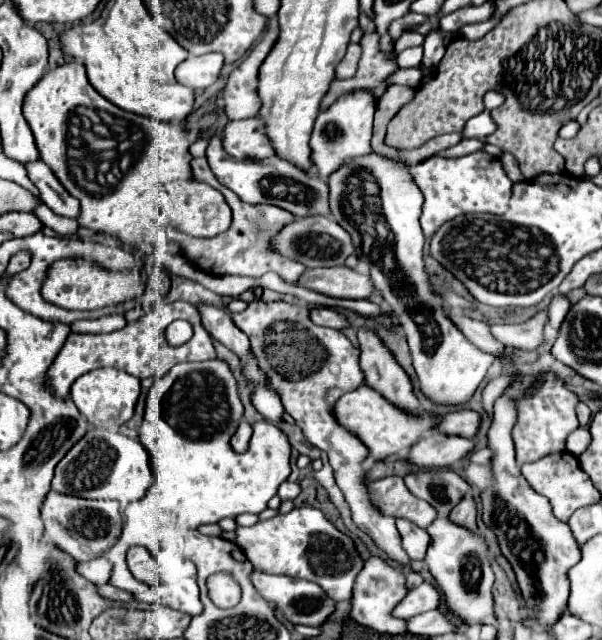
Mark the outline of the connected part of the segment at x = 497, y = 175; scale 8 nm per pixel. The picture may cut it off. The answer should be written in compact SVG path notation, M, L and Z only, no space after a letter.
M480 150L462 158L428 158L416 166L412 166L410 176L414 184L420 188L424 196L422 214L420 214L420 226L424 236L432 236L444 222L468 214L468 212L490 212L490 214L502 214L508 208L512 186L514 182L506 176L500 158L490 156L488 152Z

